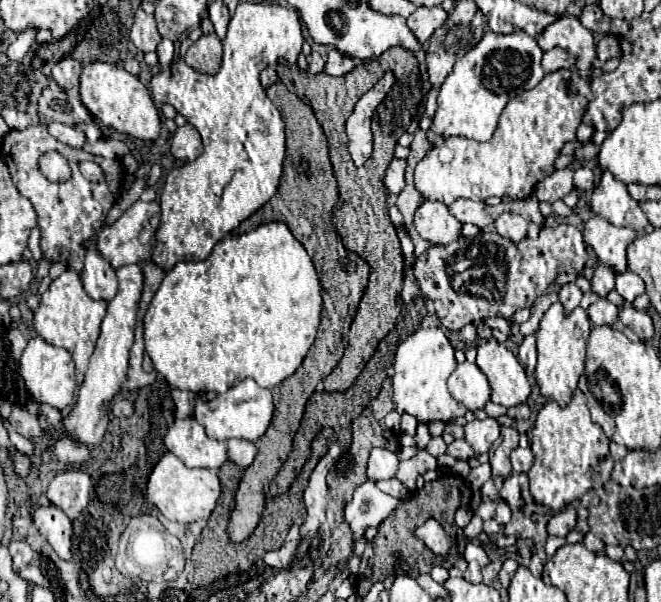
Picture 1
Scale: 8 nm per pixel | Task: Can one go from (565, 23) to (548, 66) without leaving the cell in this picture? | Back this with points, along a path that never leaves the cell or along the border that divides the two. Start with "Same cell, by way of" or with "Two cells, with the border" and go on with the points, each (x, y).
Two cells, with the border (544, 52), (550, 51), (555, 47), (561, 47), (561, 49), (568, 51), (575, 60), (573, 69)

